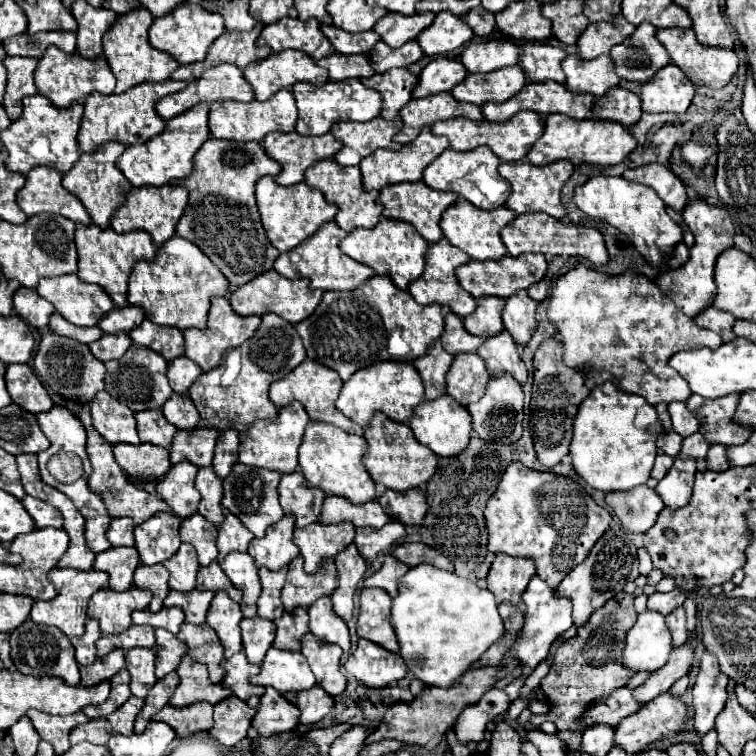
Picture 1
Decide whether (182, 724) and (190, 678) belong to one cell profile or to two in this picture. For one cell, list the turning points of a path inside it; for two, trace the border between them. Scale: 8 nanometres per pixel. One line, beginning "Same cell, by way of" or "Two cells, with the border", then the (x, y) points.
Two cells, with the border (169, 705), (173, 706), (173, 708), (176, 709), (183, 709), (187, 706), (192, 706), (193, 704), (202, 701), (214, 705)

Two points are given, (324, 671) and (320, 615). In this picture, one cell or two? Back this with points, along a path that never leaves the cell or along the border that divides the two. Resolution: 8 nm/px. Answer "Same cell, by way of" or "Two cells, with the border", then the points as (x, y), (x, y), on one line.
Two cells, with the border (310, 633), (314, 637), (317, 637), (320, 641), (326, 642), (327, 644), (340, 646), (340, 649), (343, 650), (343, 652), (346, 655)

